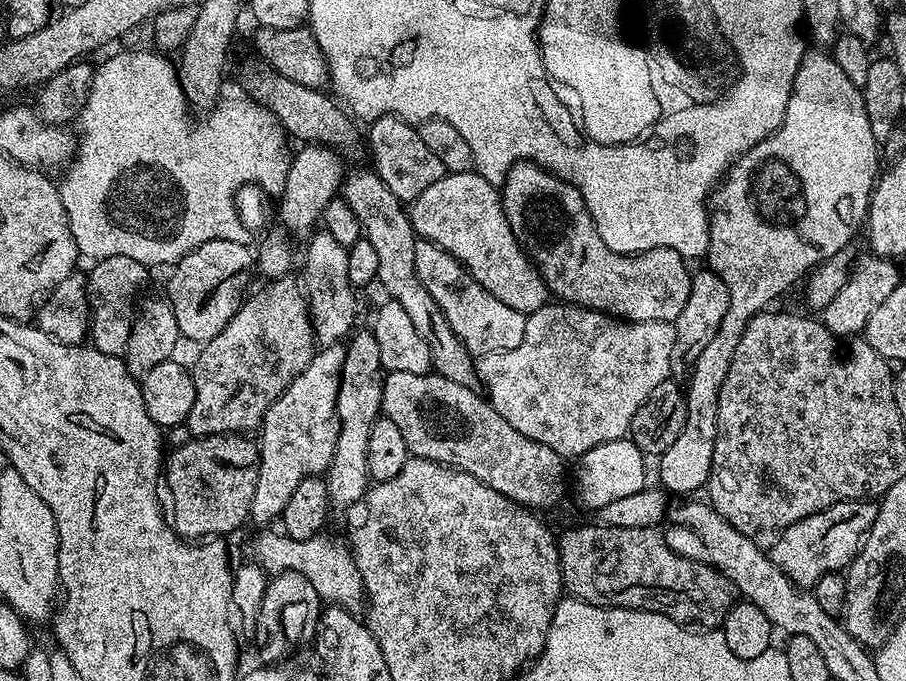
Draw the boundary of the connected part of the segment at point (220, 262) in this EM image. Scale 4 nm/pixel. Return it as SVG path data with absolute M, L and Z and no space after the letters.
M211 240L176 261L166 299L174 310L174 318L178 318L178 330L185 341L193 340L196 346L203 346L222 334L226 322L234 318L249 291L248 271L252 264L254 268L254 252L252 256L250 249L248 244Z

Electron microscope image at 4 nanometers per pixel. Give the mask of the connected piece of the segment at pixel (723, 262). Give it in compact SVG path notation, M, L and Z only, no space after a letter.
M811 51L801 55L790 102L778 130L746 150L728 169L710 197L706 260L712 263L709 264L711 271L717 272L722 282L726 282L728 313L722 318L718 334L714 334L714 342L706 345L702 354L691 361L692 373L686 383L686 426L682 426L682 434L678 434L672 445L658 457L659 483L672 494L696 492L699 488L701 491L707 485L718 430L718 394L748 320L757 312L765 311L771 305L768 303L778 299L796 279L807 277L813 268L849 247L856 231L859 228L861 231L868 218L868 203L872 201L872 190L878 179L878 141L870 134L863 91L846 78L842 66L838 66L827 51Z

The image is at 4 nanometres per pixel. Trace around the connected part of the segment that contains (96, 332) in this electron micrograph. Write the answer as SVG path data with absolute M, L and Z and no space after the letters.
M125 256L98 260L91 267L92 273L89 271L86 276L91 347L98 349L102 354L123 357L130 342L136 291L147 282L149 269L142 262Z

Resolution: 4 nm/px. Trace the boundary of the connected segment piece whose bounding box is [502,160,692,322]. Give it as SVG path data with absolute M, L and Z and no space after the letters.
M530 160L520 163L508 172L502 185L504 213L510 222L516 239L524 245L532 257L549 293L557 301L566 304L578 304L581 308L593 308L595 312L606 312L621 320L667 320L674 322L686 306L690 292L692 272L687 268L685 257L669 248L655 248L635 256L624 256L620 252L611 252L602 242L596 229L594 218L582 198L582 194L573 184L566 183L562 177L541 168Z

